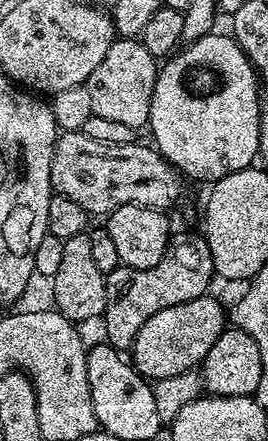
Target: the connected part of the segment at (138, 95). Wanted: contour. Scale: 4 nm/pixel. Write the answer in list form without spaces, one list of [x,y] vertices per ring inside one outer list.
[[[117,39],[112,42],[110,51],[102,58],[102,63],[94,67],[94,75],[86,83],[90,95],[92,115],[102,115],[102,119],[111,119],[123,123],[137,131],[148,124],[150,103],[156,86],[158,61],[146,51],[139,39]]]

